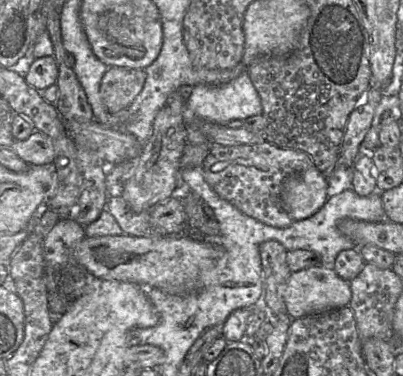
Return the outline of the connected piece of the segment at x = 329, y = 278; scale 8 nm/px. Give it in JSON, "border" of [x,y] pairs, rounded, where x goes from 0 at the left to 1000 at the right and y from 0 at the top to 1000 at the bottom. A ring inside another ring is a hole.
{"border":[[[792,705],[725,723],[712,747],[702,793],[715,838],[732,848],[864,814],[871,787],[866,753],[841,737],[824,707]]]}

